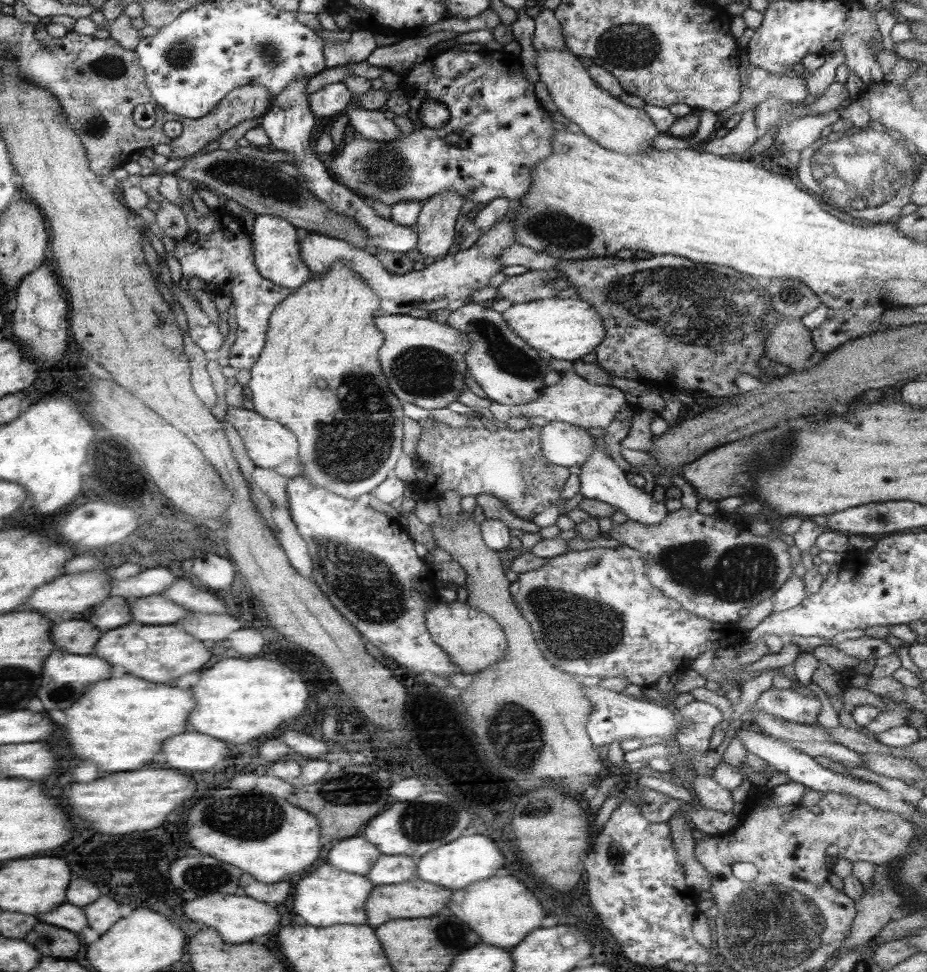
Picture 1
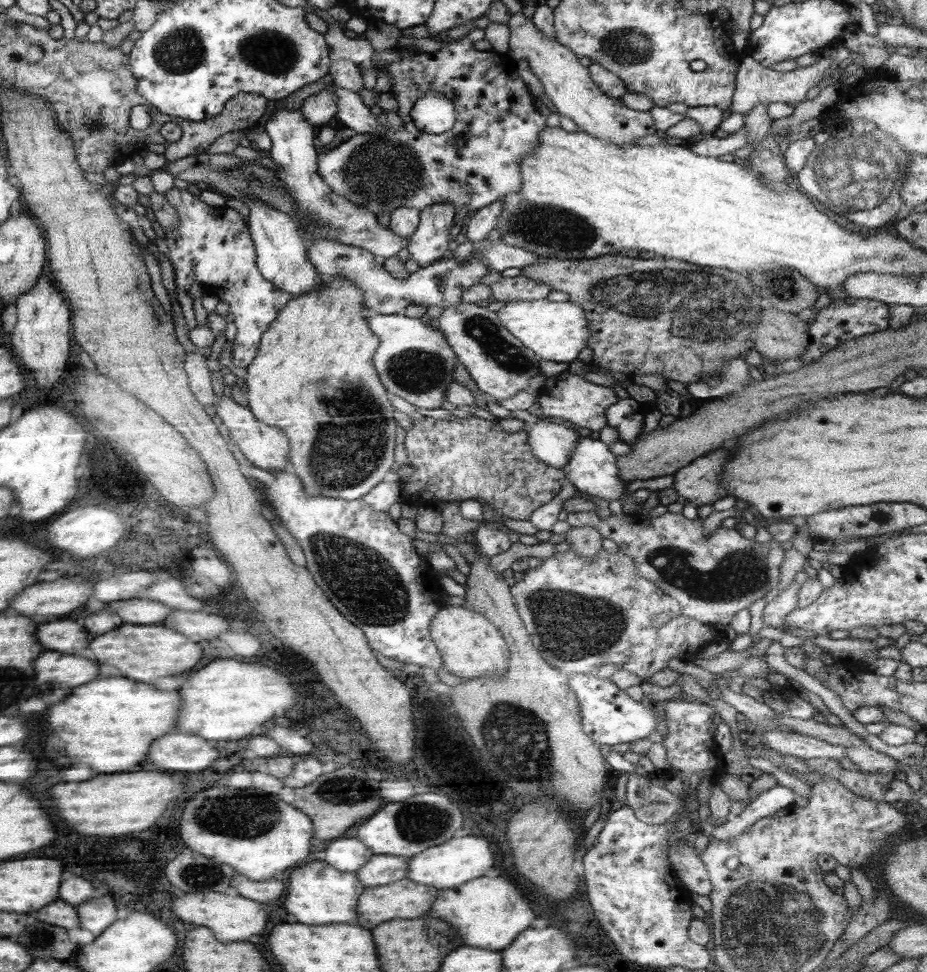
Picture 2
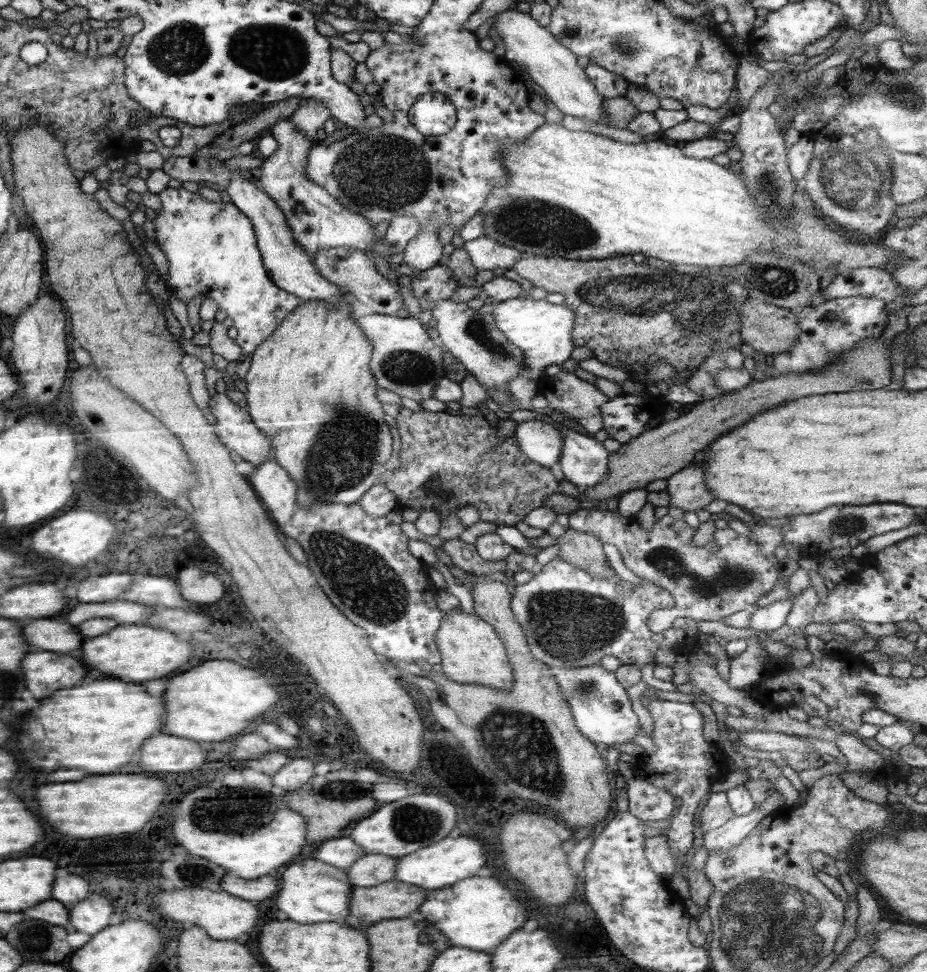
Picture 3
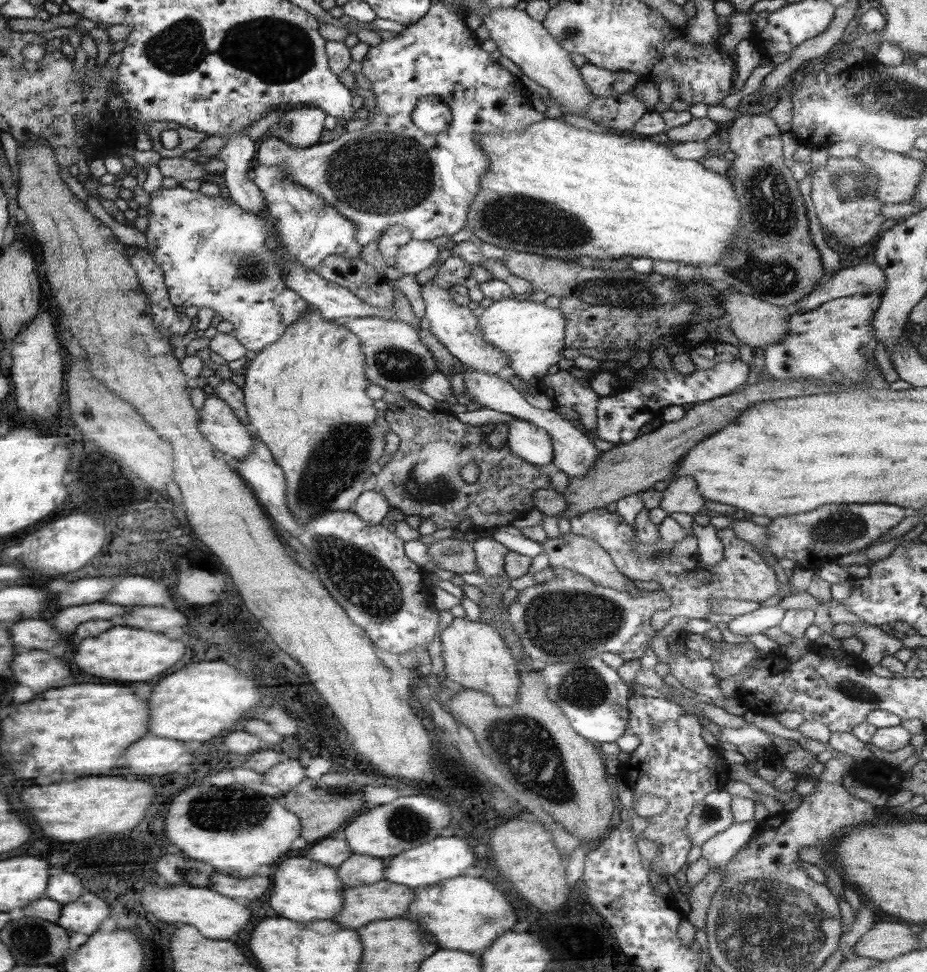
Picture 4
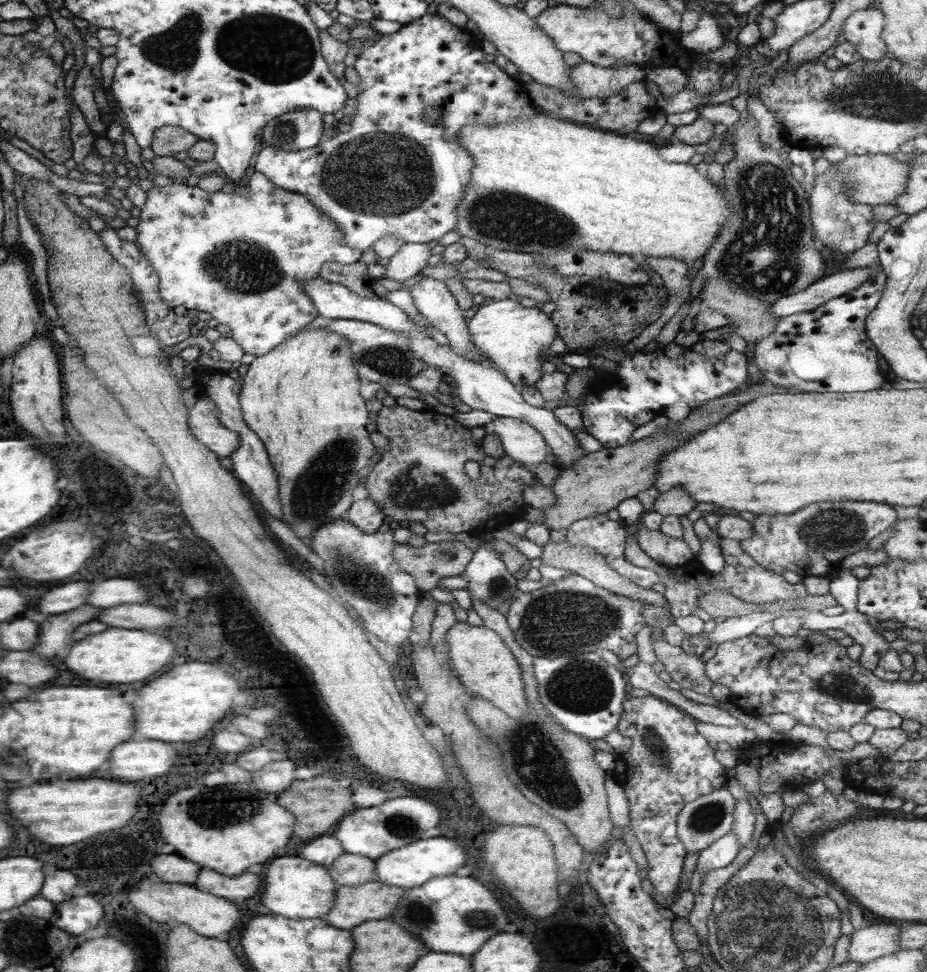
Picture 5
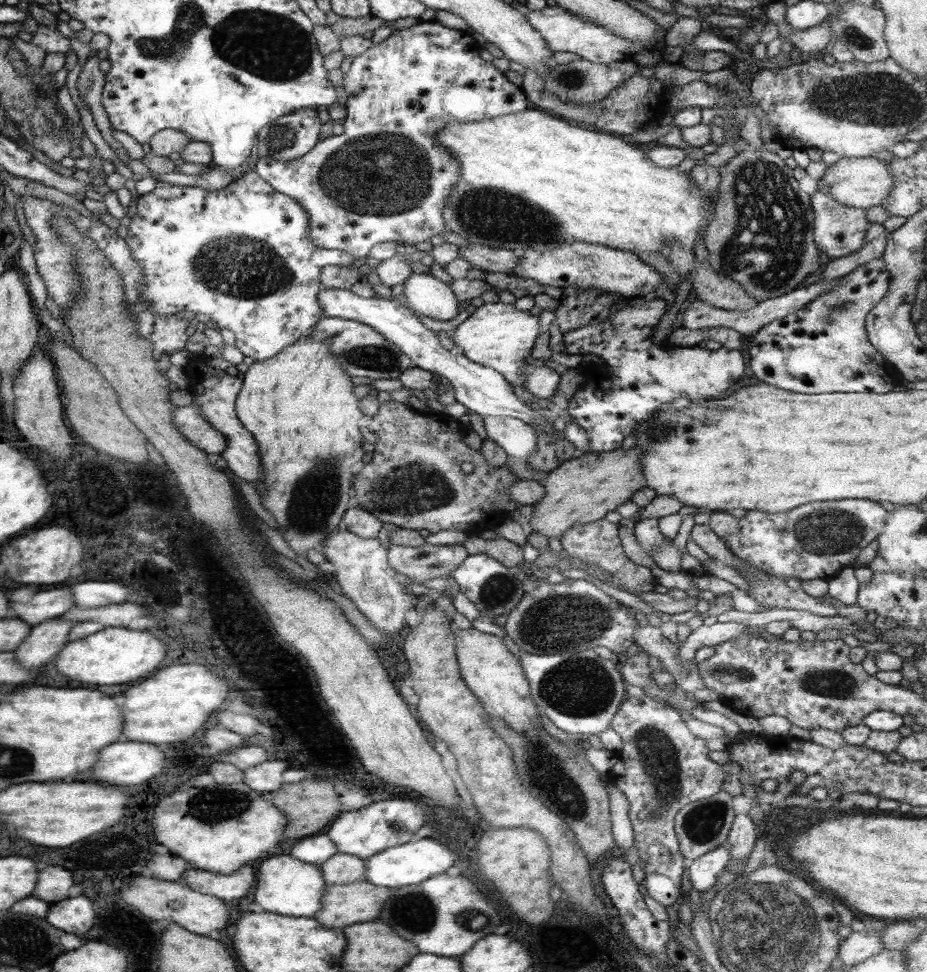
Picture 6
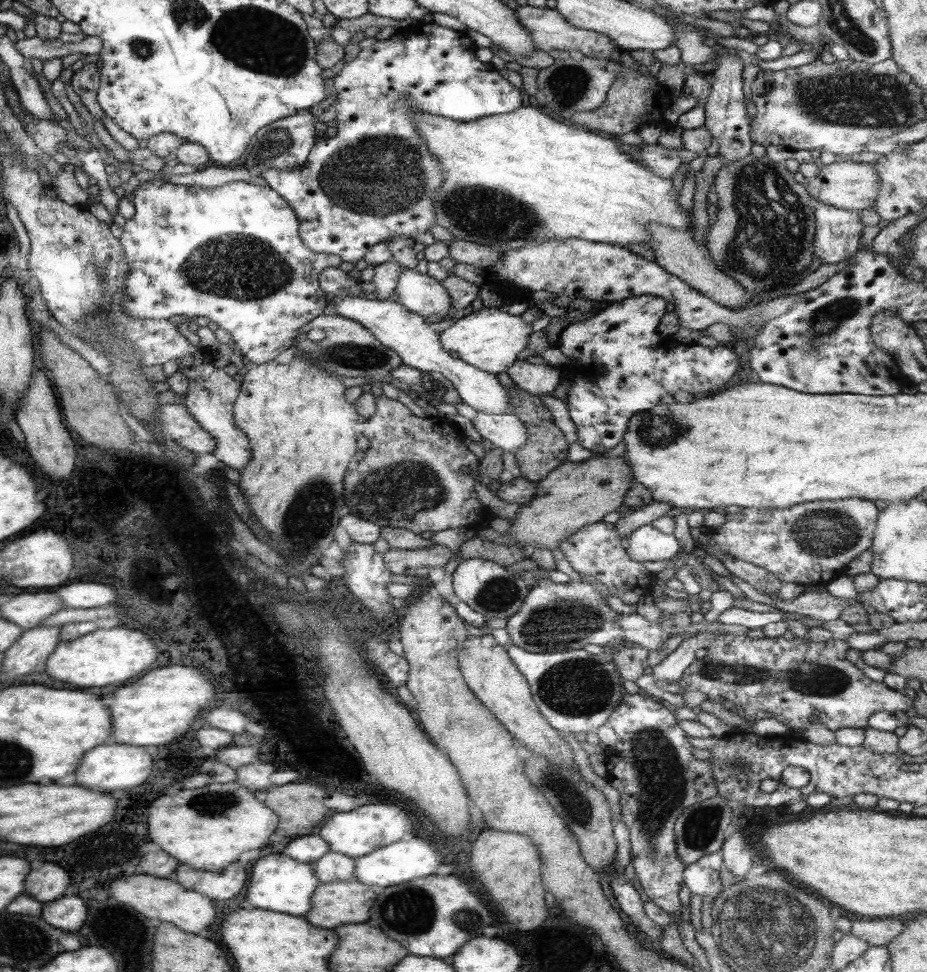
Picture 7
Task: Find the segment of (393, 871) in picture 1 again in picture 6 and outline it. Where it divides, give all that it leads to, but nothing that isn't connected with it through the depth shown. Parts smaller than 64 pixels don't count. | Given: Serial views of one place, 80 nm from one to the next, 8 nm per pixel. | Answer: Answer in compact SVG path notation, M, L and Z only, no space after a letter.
M336 853L320 866L328 885L352 884L365 880L365 859L353 854Z

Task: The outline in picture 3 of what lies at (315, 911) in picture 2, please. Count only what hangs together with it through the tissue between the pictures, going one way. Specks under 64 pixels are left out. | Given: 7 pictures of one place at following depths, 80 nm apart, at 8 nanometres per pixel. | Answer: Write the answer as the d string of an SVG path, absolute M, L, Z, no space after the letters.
M308 855L298 862L293 862L278 872L280 889L276 898L276 906L288 914L290 920L302 924L316 922L337 922L344 924L350 914L350 897L354 887L350 884L347 872L330 866L321 860Z

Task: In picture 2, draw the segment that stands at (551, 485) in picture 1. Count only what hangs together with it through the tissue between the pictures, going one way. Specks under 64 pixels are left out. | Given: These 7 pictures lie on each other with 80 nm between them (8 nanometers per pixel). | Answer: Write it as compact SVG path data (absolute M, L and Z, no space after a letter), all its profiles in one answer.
M451 416L446 421L424 417L424 420L416 419L413 423L412 429L406 433L404 446L408 453L408 464L413 466L415 471L398 481L406 502L442 506L450 501L460 503L463 500L477 500L482 506L490 505L499 517L529 520L532 512L550 502L567 481L564 469L542 462L533 453L526 430L508 430L501 424L494 424L476 416Z

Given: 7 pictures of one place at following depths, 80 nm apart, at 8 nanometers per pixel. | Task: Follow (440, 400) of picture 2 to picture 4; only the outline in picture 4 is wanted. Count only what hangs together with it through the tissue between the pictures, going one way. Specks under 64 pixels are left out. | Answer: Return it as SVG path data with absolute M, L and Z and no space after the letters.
M342 317L337 319L351 330L362 345L365 354L365 373L372 384L378 384L385 390L401 393L404 390L421 390L422 381L437 371L432 352L422 344L418 329L400 319L380 317Z

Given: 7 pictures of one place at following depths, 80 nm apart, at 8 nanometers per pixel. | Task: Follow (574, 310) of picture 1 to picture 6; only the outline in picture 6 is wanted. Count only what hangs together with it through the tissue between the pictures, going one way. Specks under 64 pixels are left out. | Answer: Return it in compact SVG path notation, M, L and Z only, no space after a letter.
M485 304L472 309L469 318L449 333L454 345L463 350L463 355L470 361L497 370L506 377L510 384L522 386L525 383L525 362L531 356L532 347L540 336L539 316L518 310L515 304Z

